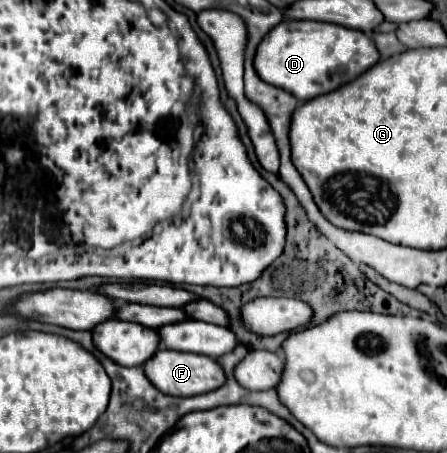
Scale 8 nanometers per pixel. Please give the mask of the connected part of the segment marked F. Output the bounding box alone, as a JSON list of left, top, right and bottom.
[145,349,225,397]

